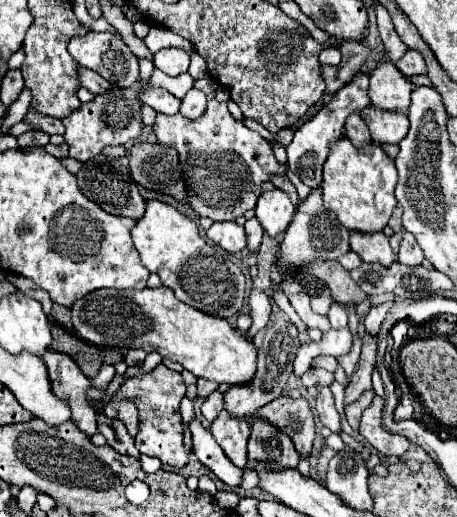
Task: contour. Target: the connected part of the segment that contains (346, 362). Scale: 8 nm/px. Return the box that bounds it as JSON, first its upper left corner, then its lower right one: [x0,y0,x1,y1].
[339,335,361,379]

